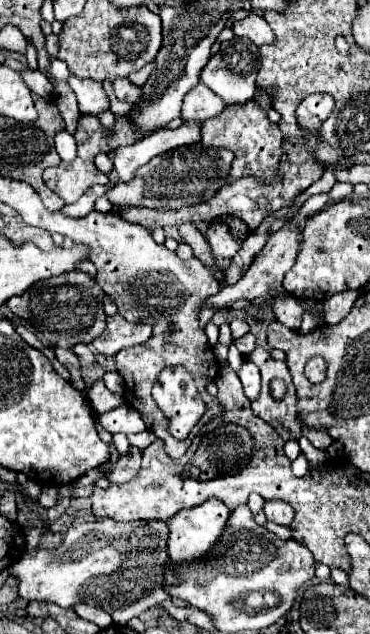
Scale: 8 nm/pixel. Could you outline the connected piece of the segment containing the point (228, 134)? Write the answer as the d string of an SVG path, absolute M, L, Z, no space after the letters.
M256 101L228 105L218 117L212 117L202 123L202 147L220 147L230 149L234 153L232 169L228 183L240 177L256 177L262 183L272 183L278 177L278 163L282 155L282 137L278 125L270 123L266 111L258 107Z

